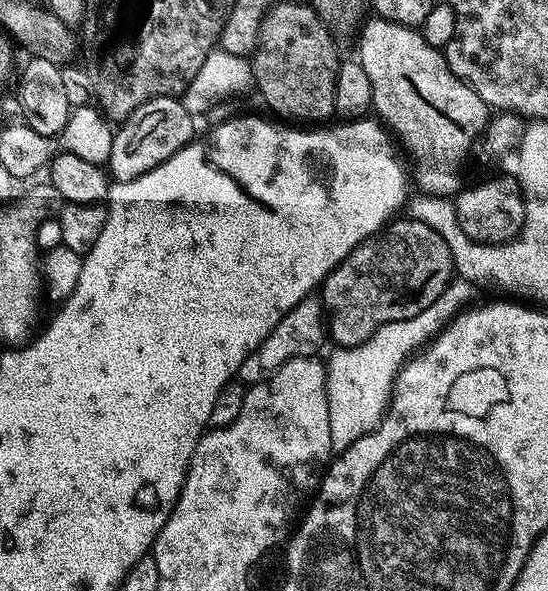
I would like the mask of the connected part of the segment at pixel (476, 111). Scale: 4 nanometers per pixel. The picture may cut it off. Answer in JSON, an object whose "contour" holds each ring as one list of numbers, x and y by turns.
{"contour":[[382,18,372,19,366,19,360,25,361,41,358,42,355,52,356,59,360,60,363,70,367,70,367,78,371,78,372,111,396,136,400,145,409,150,413,158,411,170,415,175,416,187,418,184,421,187,418,189,430,196,452,197,462,189,461,163,464,162,465,155,472,148,473,142,476,138,478,141,482,135,485,125,489,122,491,109,483,102,483,98,479,98,479,94,475,94,475,90,471,90,450,70,444,51,429,46,418,29,408,28]]}

